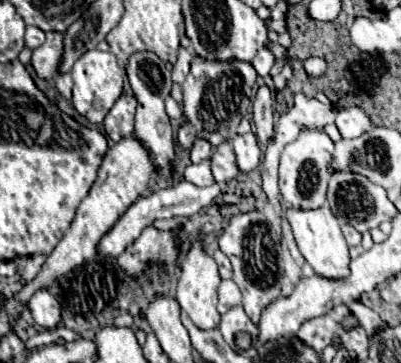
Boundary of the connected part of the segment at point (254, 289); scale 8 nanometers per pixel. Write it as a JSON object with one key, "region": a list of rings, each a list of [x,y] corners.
{"region":[[[259,211],[233,215],[223,235],[219,237],[219,249],[229,257],[233,265],[233,281],[239,285],[243,293],[243,309],[253,323],[257,323],[261,311],[281,295],[283,259],[279,255],[279,247],[281,247],[281,235]]]}

